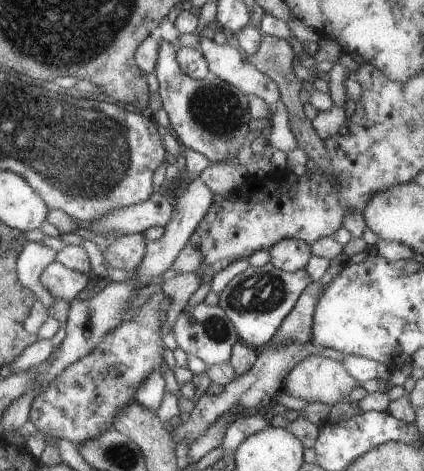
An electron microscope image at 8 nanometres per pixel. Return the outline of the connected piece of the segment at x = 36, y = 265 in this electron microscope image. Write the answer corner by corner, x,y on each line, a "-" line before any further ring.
27,242
23,251
19,254
17,263
18,279
23,287
31,290
34,296
41,296
45,301
53,304
54,297
47,295
40,282
43,270
56,261
57,251
41,242

